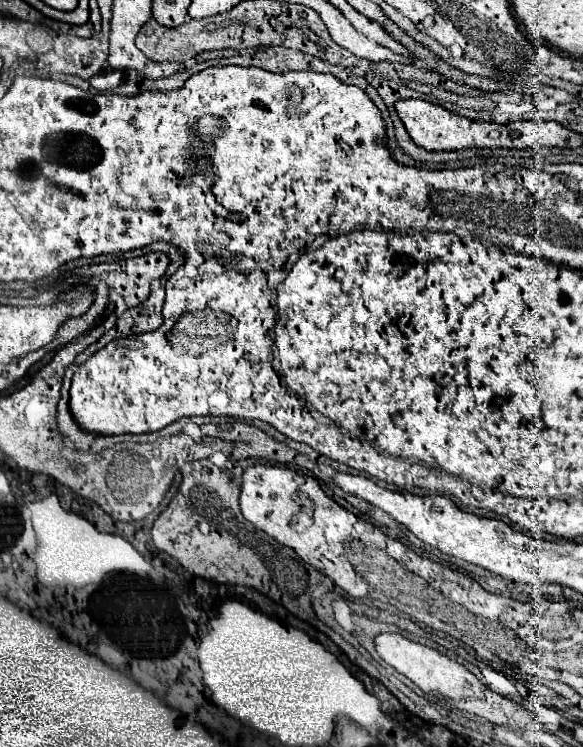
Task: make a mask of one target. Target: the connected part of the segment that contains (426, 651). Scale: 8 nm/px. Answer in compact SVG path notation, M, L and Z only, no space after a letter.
M380 633L376 637L376 651L380 653L380 657L388 665L392 665L398 673L406 675L424 693L444 697L454 709L468 711L468 713L478 715L478 717L482 717L482 719L486 719L486 721L490 721L494 725L506 725L506 727L518 729L518 731L524 729L524 707L522 705L516 705L514 701L490 691L466 667L462 667L460 663L448 659L446 655L438 653L436 649L414 643L414 641L406 639L406 637L402 637L400 633Z

